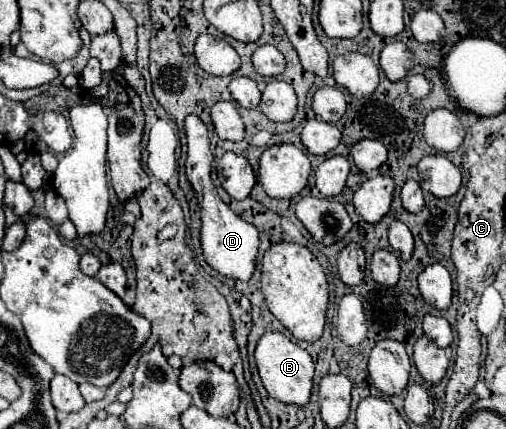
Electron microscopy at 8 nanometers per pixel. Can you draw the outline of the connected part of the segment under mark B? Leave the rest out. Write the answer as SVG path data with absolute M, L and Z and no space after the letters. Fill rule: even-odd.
M283 333L261 335L255 347L255 363L259 369L259 377L263 381L263 387L273 399L283 403L295 403L295 405L309 403L311 387L313 387L313 359L305 349L301 349L289 337L285 337Z

